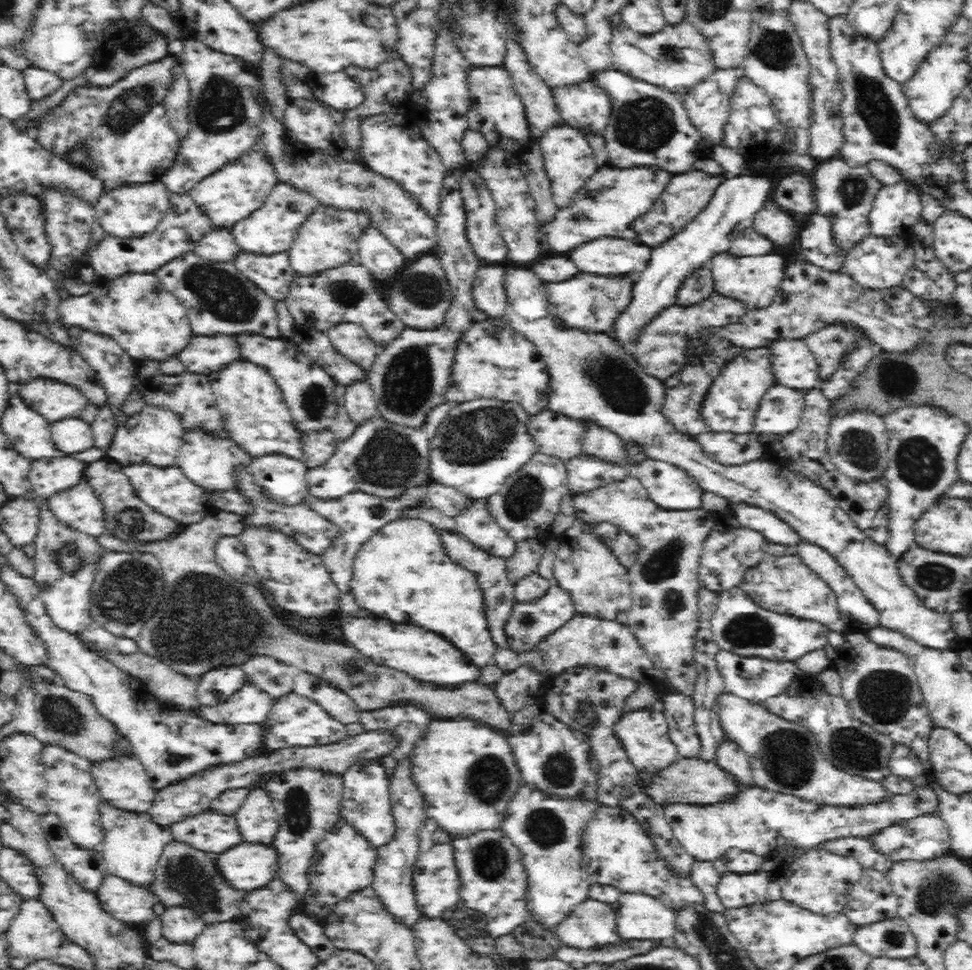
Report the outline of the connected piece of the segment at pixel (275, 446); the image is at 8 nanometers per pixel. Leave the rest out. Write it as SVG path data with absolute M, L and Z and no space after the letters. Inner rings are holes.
M234 362L220 372L210 374L216 406L222 413L224 428L229 436L252 458L283 454L288 458L306 462L305 433L294 425L292 411L284 399L276 380L258 364Z

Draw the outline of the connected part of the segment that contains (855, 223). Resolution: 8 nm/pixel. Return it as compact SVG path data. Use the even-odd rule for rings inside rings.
M836 156L818 162L814 172L816 203L820 215L830 217L834 241L846 249L846 254L856 243L871 234L868 222L876 194L885 184L874 177L866 163L848 163L844 157Z

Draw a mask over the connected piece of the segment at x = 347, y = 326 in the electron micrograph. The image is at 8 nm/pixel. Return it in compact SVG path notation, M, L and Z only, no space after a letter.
M346 322L331 327L325 334L332 345L351 362L365 372L372 369L380 348L362 326Z

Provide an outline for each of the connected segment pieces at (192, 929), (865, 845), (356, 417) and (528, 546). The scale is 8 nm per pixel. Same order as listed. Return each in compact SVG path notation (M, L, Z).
M165 908L162 918L162 936L171 944L193 943L206 928L206 924L184 908Z
M865 837L840 838L840 840L831 841L816 848L825 848L835 854L852 856L858 859L860 865L868 869L876 868L876 870L887 872L893 863L890 858L886 858L884 854L875 850L869 838Z
M368 377L354 380L345 387L343 405L354 424L360 425L378 415L376 397Z
M536 539L518 542L514 554L505 558L510 579L516 582L536 573L544 551L545 544Z

